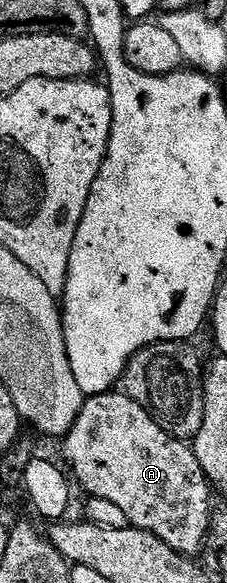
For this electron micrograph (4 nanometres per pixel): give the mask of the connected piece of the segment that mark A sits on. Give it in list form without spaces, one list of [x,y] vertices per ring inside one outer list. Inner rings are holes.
[[[110,390],[102,396],[88,397],[79,410],[79,418],[75,418],[75,426],[71,426],[71,430],[64,436],[63,444],[72,479],[76,483],[78,480],[90,492],[92,499],[119,506],[132,527],[155,534],[155,538],[167,542],[167,546],[179,554],[193,558],[204,549],[211,515],[209,479],[199,466],[192,447],[168,436],[153,421],[149,411],[136,404],[131,397],[117,390]]]

